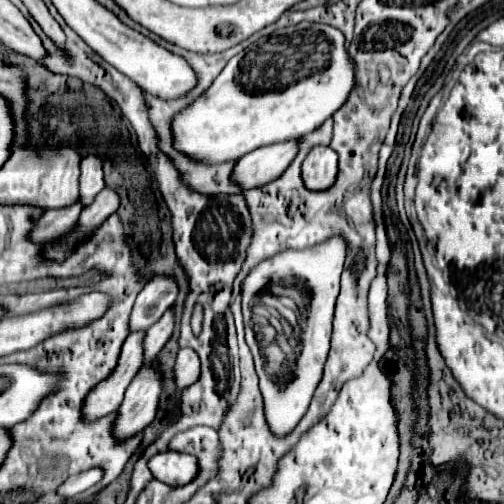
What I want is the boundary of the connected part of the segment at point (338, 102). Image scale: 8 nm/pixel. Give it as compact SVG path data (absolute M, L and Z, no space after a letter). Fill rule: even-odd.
M300 22L280 28L236 54L208 92L174 118L174 146L196 160L214 164L242 158L260 146L302 138L320 128L336 110L340 110L340 106L344 106L344 102L348 102L346 98L352 92L352 86L356 86L356 70L340 30L318 22Z

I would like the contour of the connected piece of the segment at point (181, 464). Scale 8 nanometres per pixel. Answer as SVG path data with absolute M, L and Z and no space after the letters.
M174 450L156 454L148 462L148 468L156 480L168 486L186 486L200 472L200 466L196 458L192 458L192 454L182 454Z

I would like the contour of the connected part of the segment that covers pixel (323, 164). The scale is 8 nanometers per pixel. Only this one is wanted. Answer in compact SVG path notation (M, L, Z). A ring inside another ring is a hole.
M316 146L302 164L302 180L308 190L328 190L336 182L338 154L330 146Z

